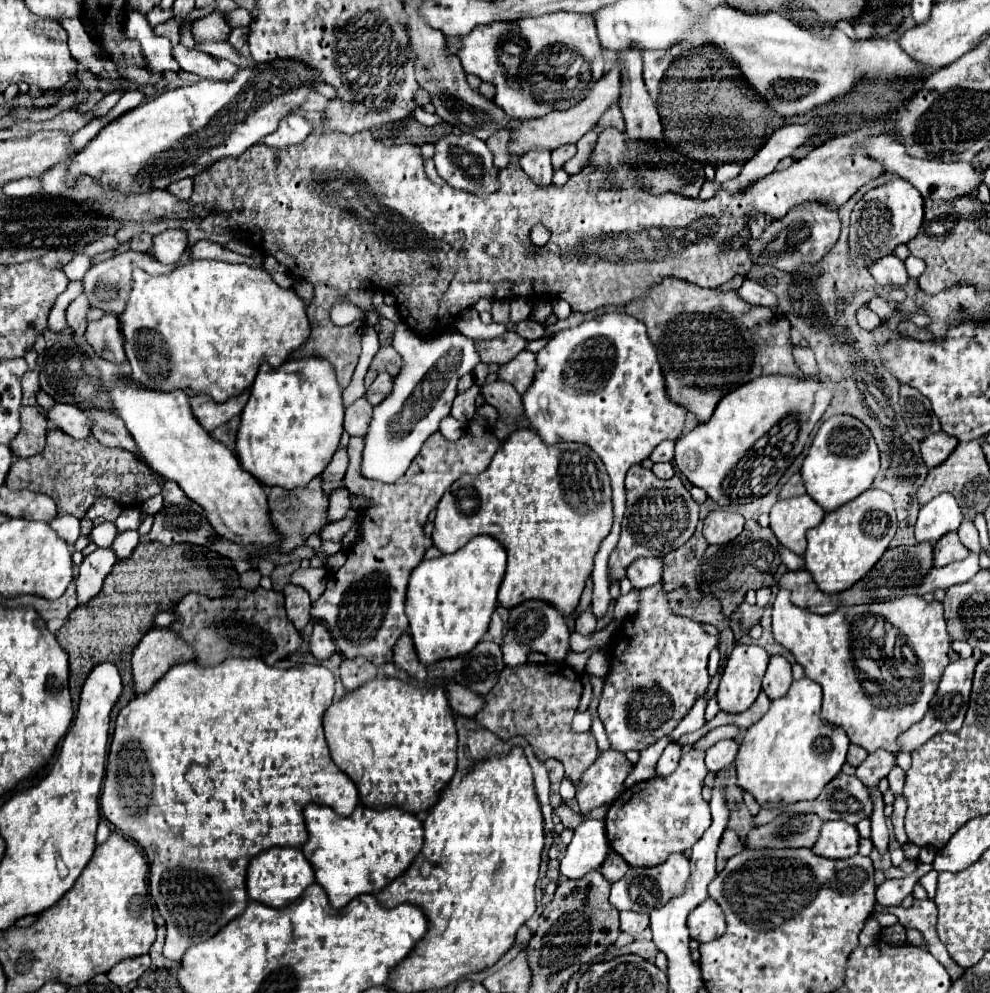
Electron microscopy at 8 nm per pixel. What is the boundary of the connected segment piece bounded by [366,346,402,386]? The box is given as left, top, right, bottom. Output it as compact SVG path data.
M382 346L376 354L376 358L372 360L368 374L366 374L366 386L370 386L374 382L374 378L380 372L388 372L392 377L395 377L400 372L402 364L401 356L392 348L392 346Z

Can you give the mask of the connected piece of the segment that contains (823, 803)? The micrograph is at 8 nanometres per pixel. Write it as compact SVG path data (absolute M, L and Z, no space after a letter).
M838 774L816 800L798 802L786 806L784 810L814 812L824 820L844 820L848 824L858 824L862 818L870 818L872 802L864 784L856 776Z

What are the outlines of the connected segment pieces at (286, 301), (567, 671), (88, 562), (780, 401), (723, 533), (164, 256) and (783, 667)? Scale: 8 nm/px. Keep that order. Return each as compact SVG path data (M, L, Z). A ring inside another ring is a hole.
M190 260L168 276L150 276L140 268L134 270L134 288L126 310L118 318L122 324L126 358L138 386L162 392L182 390L188 396L208 394L218 404L248 390L262 362L278 368L310 336L306 304L294 290L280 288L266 270L218 260Z
M526 662L526 664L514 666L514 668L506 666L502 670L498 682L494 684L494 690L490 690L484 696L484 708L476 714L476 722L482 728L492 730L500 740L508 740L508 738L518 736L518 734L524 736L540 762L544 762L548 758L560 760L564 764L566 778L574 786L578 786L580 776L584 774L584 770L588 766L592 766L594 758L598 758L598 754L600 754L598 746L596 746L596 740L594 740L594 736L590 732L574 734L574 730L572 730L572 718L578 712L580 696L582 696L582 682L576 676L576 672L564 662L546 662L546 664L530 664L530 662Z
M98 548L96 552L84 558L76 580L78 604L86 604L90 598L94 598L100 592L102 582L110 574L114 564L116 564L116 556L112 548Z
M794 376L754 378L736 388L734 392L730 392L726 398L722 398L710 422L698 424L692 432L676 440L674 462L680 468L680 472L690 480L690 484L702 488L708 494L708 498L712 498L716 504L720 506L740 504L740 484L778 484L784 470L804 450L816 422L822 418L830 400L832 400L832 382L820 382L818 378L800 380ZM772 428L776 428L774 434L770 434Z
M730 510L710 512L704 520L704 538L708 544L726 544L734 540L744 528L744 516Z
M164 230L162 234L154 236L150 254L164 264L178 264L182 254L188 248L188 238L184 230Z
M772 656L762 682L762 690L770 700L776 700L788 692L790 684L792 684L790 662L784 656Z

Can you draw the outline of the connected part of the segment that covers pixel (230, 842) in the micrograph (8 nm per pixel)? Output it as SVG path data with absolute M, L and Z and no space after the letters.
M226 658L218 666L202 668L194 660L190 660L184 664L174 664L148 692L136 696L134 700L130 700L128 706L120 710L116 718L114 738L110 744L100 806L104 818L110 824L114 824L114 828L122 832L124 838L142 846L148 858L150 894L160 916L166 922L166 944L164 944L166 958L180 962L180 958L192 944L212 938L222 926L226 926L230 920L234 920L244 912L244 908L248 906L248 896L244 894L244 890L246 890L246 868L250 860L258 856L262 850L268 850L272 846L294 846L294 848L302 846L306 842L306 824L302 818L302 810L310 802L330 806L332 810L336 810L336 814L342 816L350 816L354 812L358 804L358 790L354 782L334 766L322 730L322 716L332 704L332 698L334 698L334 676L324 666L296 664L290 660L282 660L276 662L274 666L268 666L258 658Z

